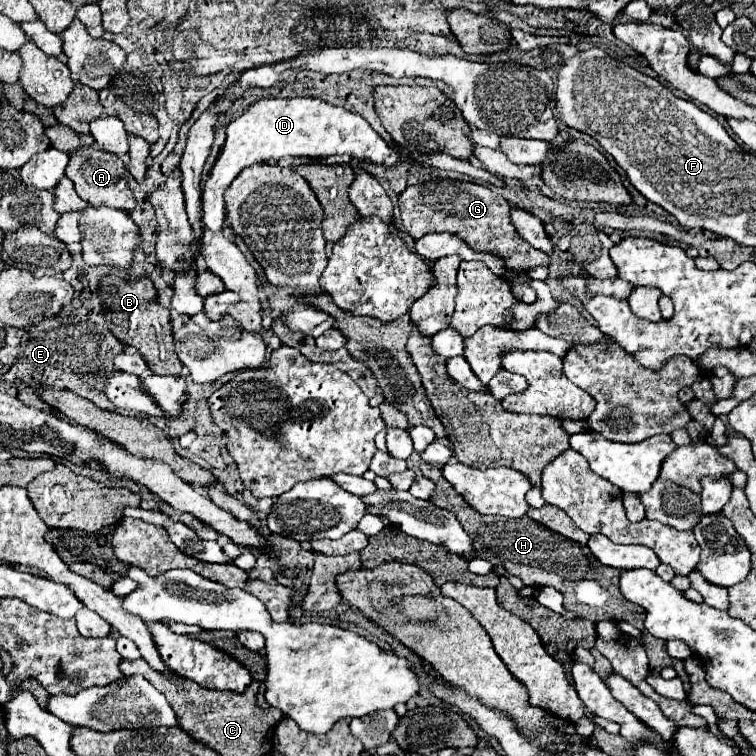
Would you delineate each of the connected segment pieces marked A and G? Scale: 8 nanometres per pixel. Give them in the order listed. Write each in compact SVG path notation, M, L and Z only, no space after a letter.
M87 147L87 149L79 149L75 153L69 155L69 165L65 175L75 183L75 191L79 193L81 199L85 199L89 205L107 205L119 211L131 211L135 209L137 201L133 191L129 189L127 183L127 171L123 161L107 151L99 151L95 147Z
M453 179L427 181L407 187L399 197L399 207L401 207L403 227L413 239L419 239L435 231L437 233L447 231L459 235L473 249L491 251L507 259L509 271L527 271L529 267L549 265L547 253L531 247L525 239L521 239L515 233L515 227L509 221L511 205L487 185L453 181Z

